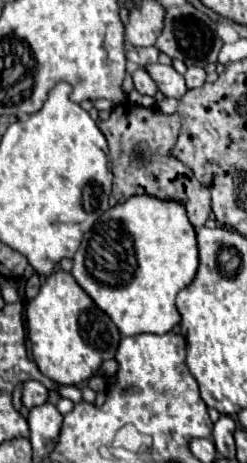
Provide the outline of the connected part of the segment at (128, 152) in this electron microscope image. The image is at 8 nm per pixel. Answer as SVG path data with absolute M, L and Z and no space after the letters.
M131 102L117 104L111 110L109 120L99 122L103 136L109 142L109 158L113 170L113 198L125 202L135 194L147 194L165 202L181 202L187 210L189 222L201 228L211 214L209 192L203 184L197 184L191 168L171 156L171 148L177 142L181 130L179 114L165 116L155 108L141 108Z

